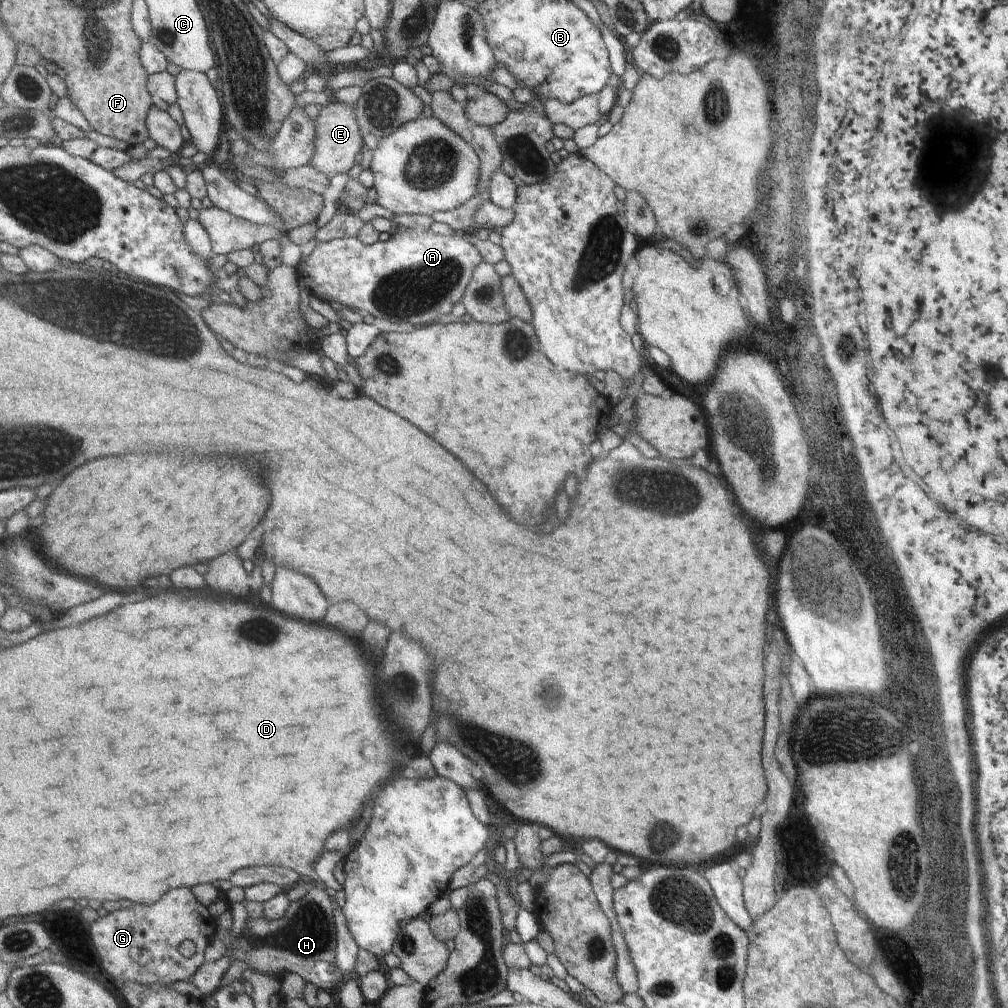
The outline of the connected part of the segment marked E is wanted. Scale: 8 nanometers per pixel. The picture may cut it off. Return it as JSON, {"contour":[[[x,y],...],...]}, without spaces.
{"contour":[[[335,100],[322,108],[320,116],[316,118],[319,138],[316,141],[315,157],[310,165],[314,165],[320,172],[328,175],[331,179],[337,174],[346,174],[356,166],[358,154],[366,146],[362,126],[357,115],[357,103],[348,104]]]}

